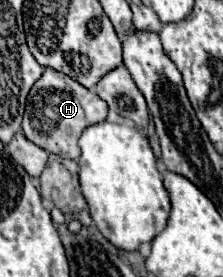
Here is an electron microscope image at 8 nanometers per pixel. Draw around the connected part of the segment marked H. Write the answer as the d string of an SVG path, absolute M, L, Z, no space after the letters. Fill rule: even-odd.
M46 68L42 78L32 86L28 94L22 130L30 142L44 148L48 154L58 154L70 160L78 160L80 134L84 132L84 128L104 122L106 116L108 116L108 104L98 94L92 94L88 88L76 84L76 80L64 76L62 72Z

